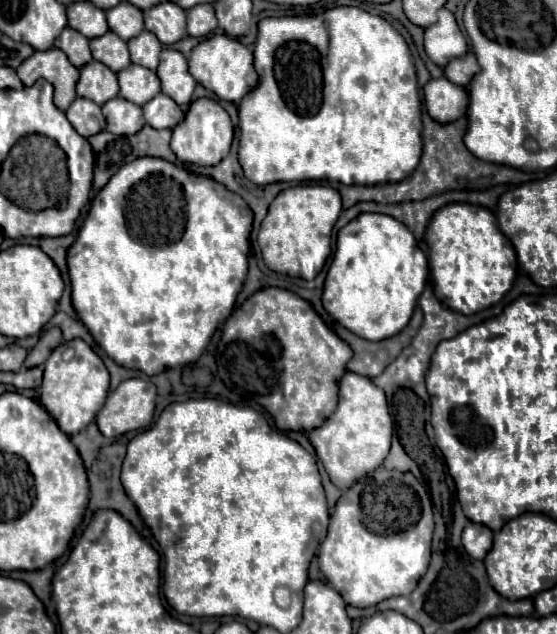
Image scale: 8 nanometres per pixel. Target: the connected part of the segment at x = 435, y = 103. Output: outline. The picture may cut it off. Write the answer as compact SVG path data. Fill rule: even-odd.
M445 76L431 78L423 86L423 94L425 94L425 106L431 114L431 118L441 124L453 122L453 120L465 116L465 112L467 112L467 106L469 106L467 90L449 82Z

